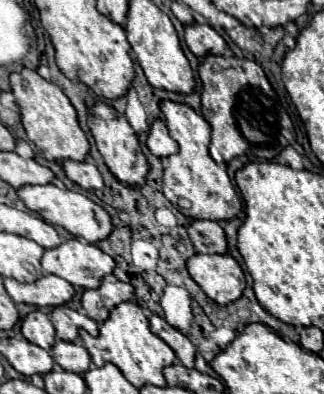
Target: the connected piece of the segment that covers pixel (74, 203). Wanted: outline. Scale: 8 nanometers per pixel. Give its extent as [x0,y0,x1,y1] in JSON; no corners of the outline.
[18,183,114,245]

